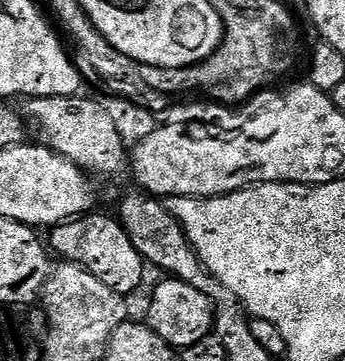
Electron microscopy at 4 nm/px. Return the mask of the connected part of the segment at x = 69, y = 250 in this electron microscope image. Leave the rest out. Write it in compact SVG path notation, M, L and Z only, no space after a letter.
M100 212L90 216L80 216L74 220L68 220L52 229L50 249L60 255L62 261L72 262L87 270L106 286L118 288L120 291L135 290L143 282L143 269L145 263L143 257L133 248L127 233L122 225L114 217L106 218Z

